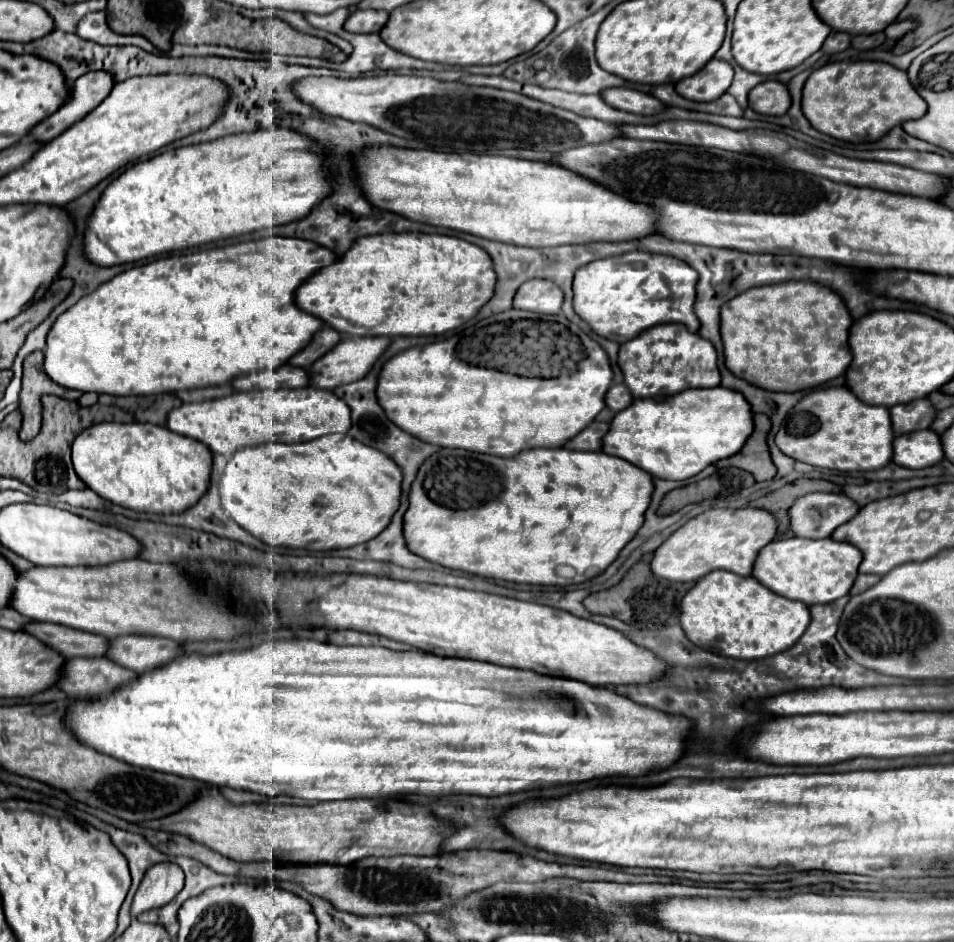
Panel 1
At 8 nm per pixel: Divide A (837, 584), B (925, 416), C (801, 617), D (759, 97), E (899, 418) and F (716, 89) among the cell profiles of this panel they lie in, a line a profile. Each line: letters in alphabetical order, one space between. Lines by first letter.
A
B E
C
D
F

